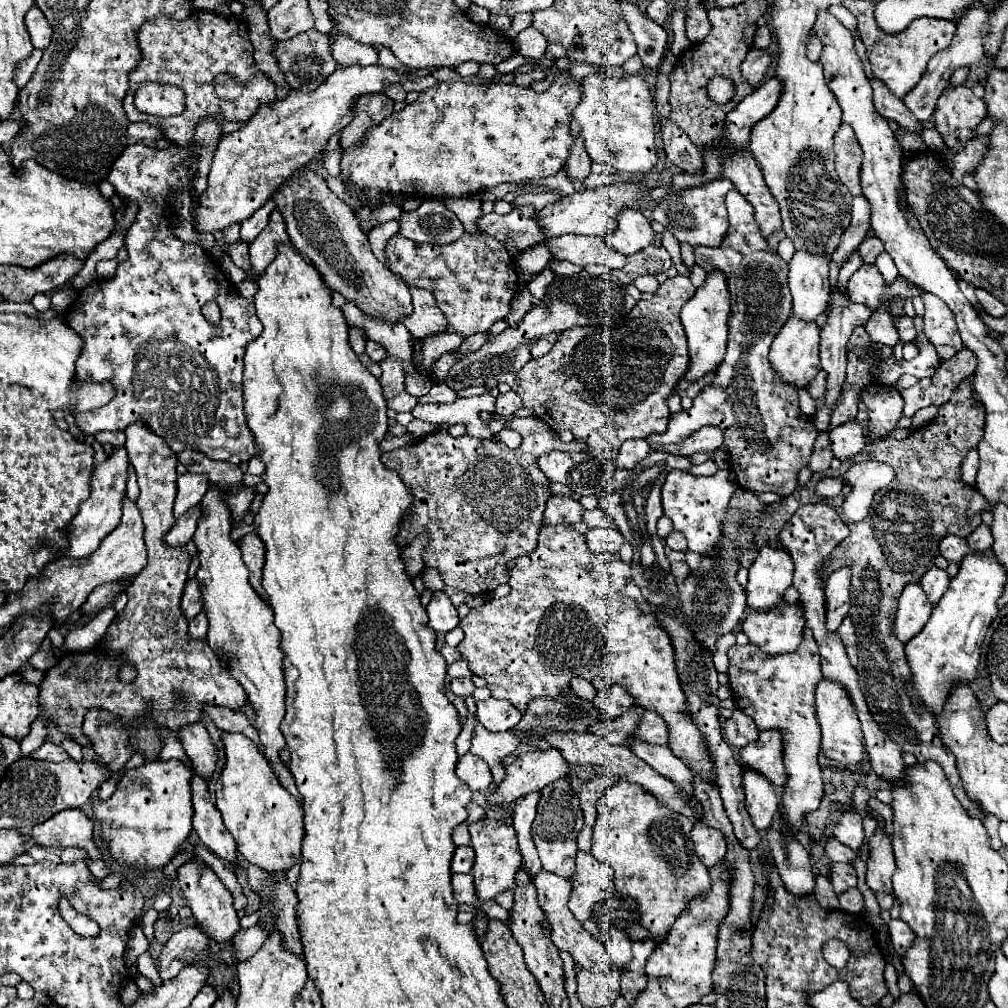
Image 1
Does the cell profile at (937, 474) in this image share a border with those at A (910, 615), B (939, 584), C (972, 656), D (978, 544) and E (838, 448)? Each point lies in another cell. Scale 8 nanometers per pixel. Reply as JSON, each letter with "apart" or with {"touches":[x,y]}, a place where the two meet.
{"A":{"touches":[896,611]},"B":{"touches":[925,572]},"C":{"touches":[910,684]},"D":{"touches":[974,529]},"E":{"touches":[854,455]}}

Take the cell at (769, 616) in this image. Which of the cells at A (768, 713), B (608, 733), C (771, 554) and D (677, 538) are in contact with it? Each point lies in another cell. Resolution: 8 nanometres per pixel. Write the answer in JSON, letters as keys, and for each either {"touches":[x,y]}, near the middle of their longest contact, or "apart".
{"A":{"touches":[779,653]},"B":"apart","C":{"touches":[770,608]},"D":"apart"}

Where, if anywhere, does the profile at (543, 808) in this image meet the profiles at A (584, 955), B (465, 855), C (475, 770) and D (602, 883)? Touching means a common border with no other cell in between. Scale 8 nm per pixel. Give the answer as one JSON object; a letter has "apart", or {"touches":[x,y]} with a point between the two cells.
{"A":{"touches":[556,873]},"B":"apart","C":"apart","D":{"touches":[575,865]}}

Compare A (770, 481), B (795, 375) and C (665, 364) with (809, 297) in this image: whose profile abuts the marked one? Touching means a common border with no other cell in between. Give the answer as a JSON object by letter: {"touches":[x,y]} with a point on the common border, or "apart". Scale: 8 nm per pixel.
{"A":{"touches":[789,288]},"B":{"touches":[802,318]},"C":"apart"}

